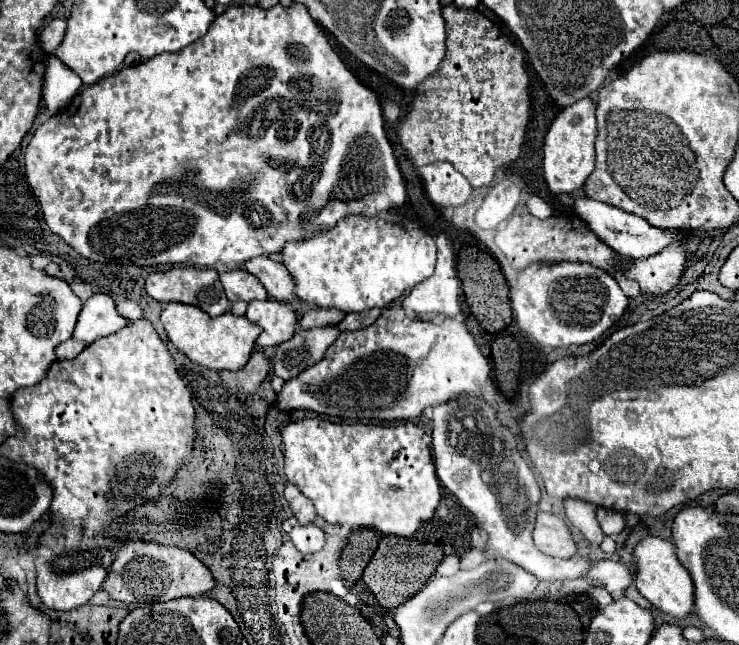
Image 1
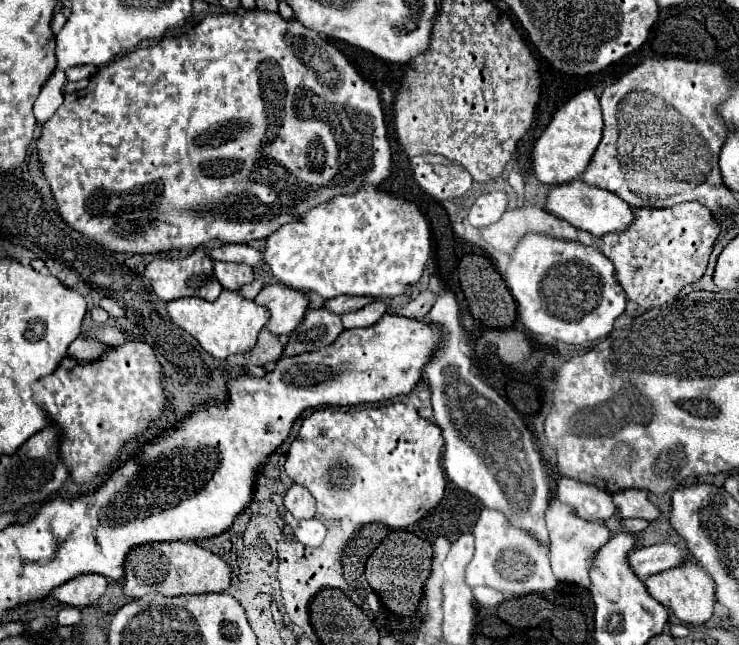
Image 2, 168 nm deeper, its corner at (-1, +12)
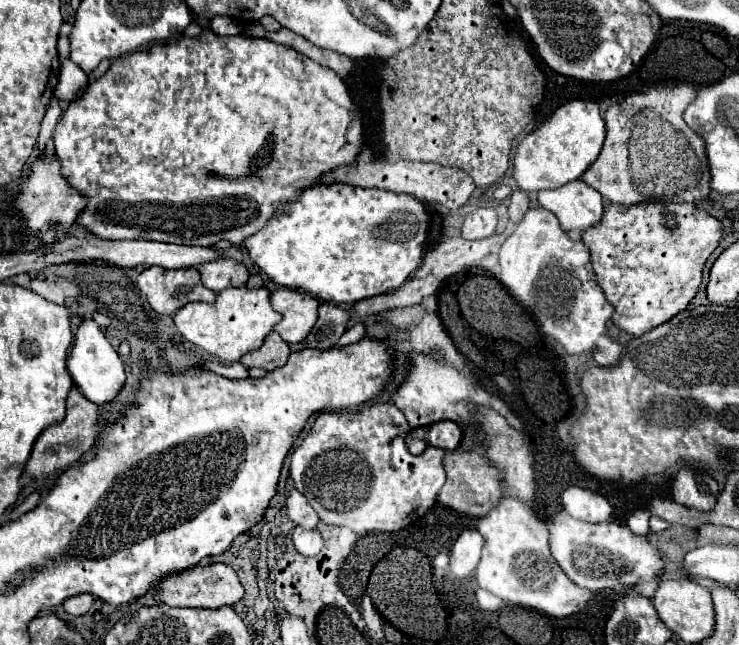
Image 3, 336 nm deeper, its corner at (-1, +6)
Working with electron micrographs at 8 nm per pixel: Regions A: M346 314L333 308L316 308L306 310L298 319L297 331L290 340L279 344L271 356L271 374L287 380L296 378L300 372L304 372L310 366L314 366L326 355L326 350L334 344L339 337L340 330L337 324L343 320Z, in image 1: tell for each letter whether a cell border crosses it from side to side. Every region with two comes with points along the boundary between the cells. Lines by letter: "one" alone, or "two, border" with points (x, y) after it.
A: two, border (336, 326), (322, 325), (308, 329), (297, 329)

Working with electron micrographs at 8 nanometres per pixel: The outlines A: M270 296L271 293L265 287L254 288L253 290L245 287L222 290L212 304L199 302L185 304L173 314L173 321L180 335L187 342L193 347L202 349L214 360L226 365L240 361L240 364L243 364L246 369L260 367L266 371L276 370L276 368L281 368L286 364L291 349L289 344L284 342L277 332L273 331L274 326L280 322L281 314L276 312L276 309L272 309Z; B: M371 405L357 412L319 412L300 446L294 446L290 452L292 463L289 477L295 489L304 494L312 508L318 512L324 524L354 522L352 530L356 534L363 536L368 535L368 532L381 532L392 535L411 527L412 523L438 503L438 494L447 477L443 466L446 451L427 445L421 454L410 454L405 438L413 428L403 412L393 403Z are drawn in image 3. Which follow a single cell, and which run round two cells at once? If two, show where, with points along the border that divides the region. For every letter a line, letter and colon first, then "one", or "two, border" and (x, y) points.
A: two, border (272, 331), (265, 336), (263, 342), (255, 349), (244, 354), (238, 360)
B: one

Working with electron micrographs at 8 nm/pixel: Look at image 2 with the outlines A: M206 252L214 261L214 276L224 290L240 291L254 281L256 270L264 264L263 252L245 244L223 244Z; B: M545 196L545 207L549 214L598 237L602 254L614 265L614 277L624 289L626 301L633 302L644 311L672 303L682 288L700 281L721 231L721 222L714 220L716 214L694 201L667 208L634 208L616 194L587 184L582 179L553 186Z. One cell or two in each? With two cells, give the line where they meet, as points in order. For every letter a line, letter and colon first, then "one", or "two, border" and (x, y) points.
A: two, border (214, 261), (241, 262), (255, 270)
B: two, border (631, 207), (633, 218), (623, 230), (610, 231), (598, 237)

